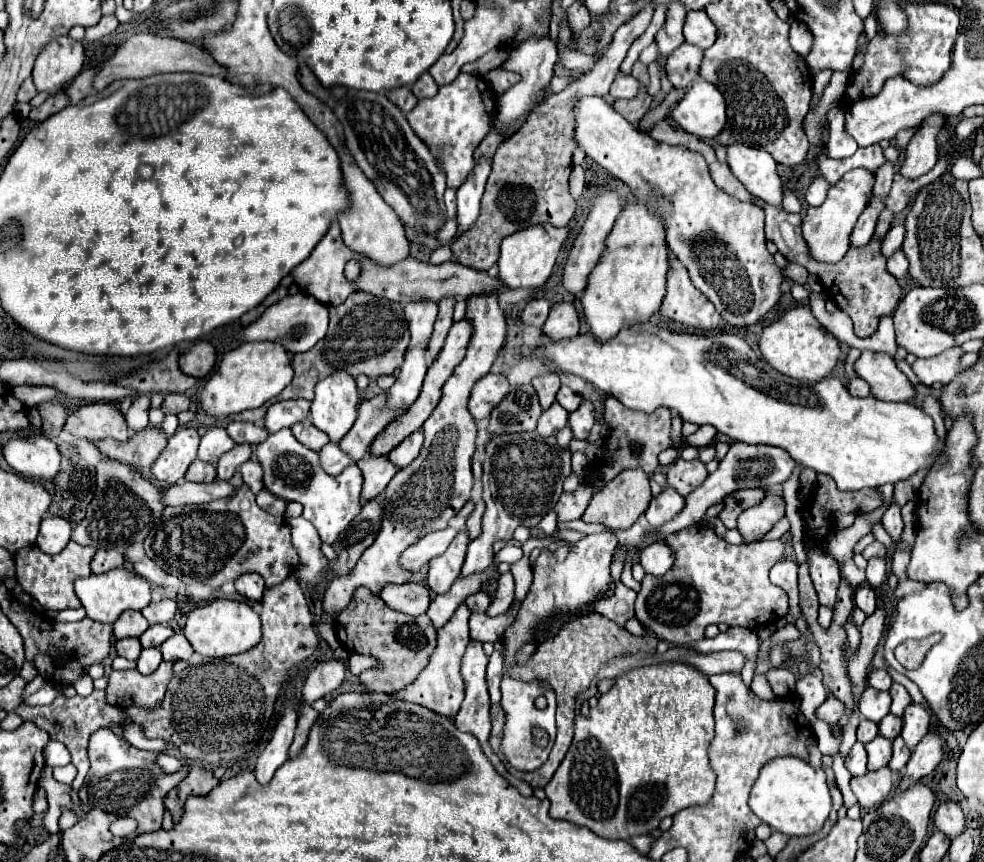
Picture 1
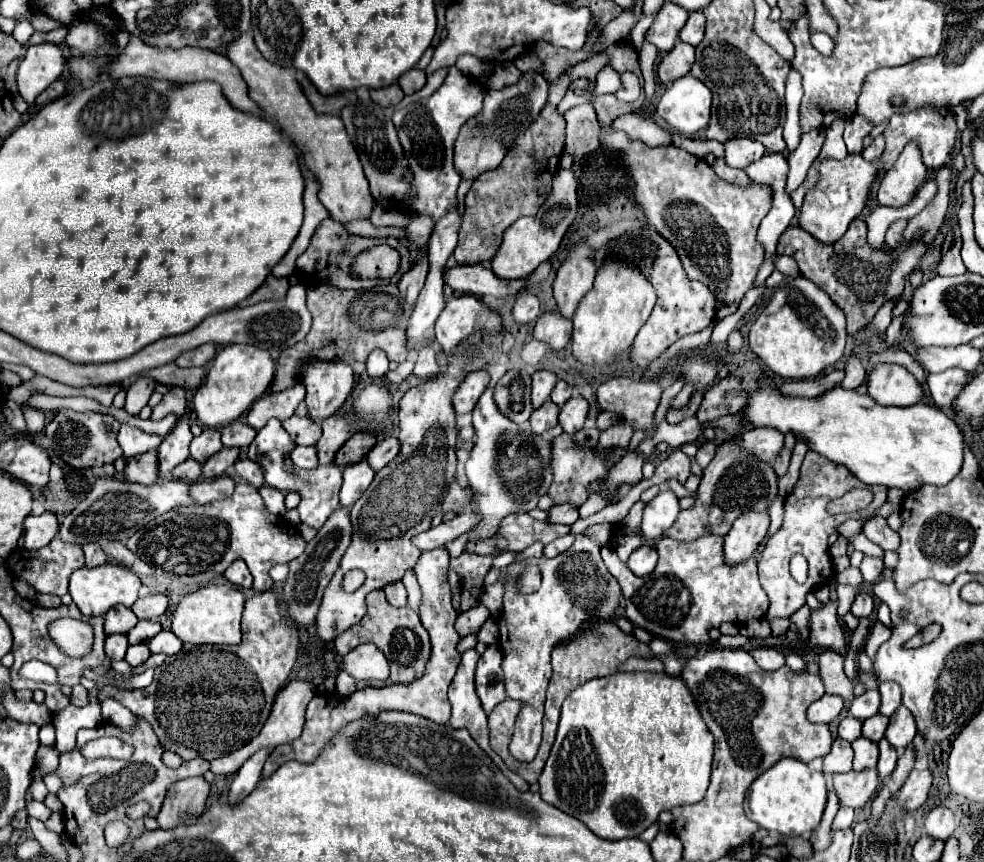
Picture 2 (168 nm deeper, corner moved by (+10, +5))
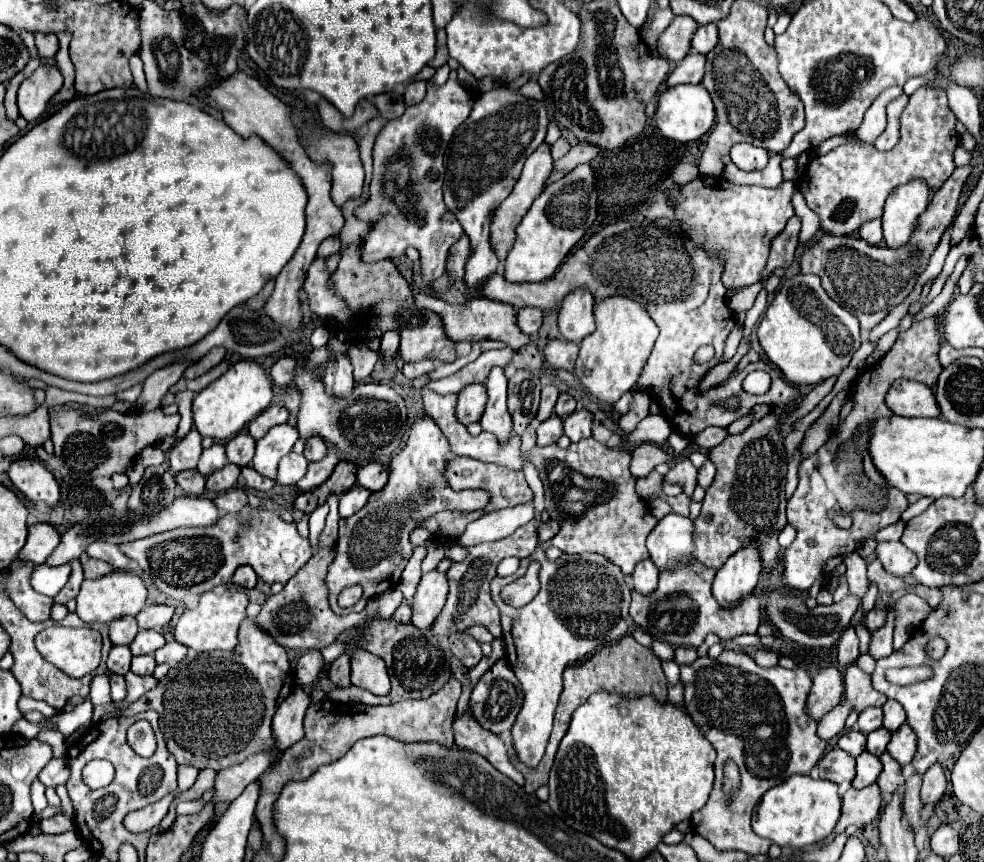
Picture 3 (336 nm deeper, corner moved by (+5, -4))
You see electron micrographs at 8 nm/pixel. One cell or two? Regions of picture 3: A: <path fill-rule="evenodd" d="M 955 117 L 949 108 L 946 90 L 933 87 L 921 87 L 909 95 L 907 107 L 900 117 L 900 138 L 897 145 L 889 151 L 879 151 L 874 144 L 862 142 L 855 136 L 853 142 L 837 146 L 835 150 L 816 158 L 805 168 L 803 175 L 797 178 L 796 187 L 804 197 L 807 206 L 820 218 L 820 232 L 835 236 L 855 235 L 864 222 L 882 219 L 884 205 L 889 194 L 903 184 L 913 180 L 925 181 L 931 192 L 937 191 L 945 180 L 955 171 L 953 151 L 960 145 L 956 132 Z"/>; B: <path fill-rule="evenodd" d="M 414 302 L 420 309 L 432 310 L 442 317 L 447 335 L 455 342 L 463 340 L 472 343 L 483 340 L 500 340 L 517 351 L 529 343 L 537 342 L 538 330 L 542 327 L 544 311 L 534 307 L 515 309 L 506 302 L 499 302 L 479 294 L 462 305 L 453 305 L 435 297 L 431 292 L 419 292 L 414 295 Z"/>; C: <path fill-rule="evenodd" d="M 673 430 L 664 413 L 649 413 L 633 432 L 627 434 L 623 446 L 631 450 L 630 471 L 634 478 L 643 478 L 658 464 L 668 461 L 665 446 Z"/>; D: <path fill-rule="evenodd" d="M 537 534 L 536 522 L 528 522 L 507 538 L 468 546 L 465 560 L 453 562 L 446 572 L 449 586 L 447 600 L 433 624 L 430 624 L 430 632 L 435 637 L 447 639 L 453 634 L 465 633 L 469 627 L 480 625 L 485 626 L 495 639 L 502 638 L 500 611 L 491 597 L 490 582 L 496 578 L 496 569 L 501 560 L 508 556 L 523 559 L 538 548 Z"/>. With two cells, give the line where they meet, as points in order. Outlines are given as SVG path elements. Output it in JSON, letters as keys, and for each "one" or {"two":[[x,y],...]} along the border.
{"A":"one","B":{"two":[[517,309],[515,318],[518,327],[524,333],[537,335]]},"C":{"two":[[664,447],[657,443],[644,441],[637,444],[631,450]]},"D":"one"}

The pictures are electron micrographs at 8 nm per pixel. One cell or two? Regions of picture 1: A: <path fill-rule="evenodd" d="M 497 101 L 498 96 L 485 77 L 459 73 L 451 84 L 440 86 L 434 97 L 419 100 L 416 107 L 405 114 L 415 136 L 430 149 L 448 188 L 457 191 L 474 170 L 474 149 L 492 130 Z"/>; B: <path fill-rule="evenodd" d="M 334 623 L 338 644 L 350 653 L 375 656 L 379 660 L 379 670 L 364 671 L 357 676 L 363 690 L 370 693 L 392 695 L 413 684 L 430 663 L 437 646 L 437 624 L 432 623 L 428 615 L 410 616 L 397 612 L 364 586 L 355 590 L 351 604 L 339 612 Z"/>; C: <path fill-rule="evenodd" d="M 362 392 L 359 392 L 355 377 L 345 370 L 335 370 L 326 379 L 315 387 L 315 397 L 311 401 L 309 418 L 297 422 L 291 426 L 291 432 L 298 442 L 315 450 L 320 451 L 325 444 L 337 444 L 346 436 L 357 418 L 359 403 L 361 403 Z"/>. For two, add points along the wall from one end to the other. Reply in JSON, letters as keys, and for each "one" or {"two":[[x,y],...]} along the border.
{"A":"one","B":"one","C":{"two":[[309,417],[328,436],[330,442]]}}

